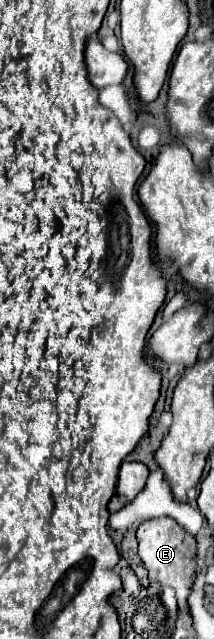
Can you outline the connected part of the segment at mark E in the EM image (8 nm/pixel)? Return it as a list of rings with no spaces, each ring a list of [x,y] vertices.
[[[161,516],[161,518],[151,518],[137,528],[137,542],[139,542],[139,556],[145,564],[145,568],[149,570],[149,574],[159,584],[175,588],[177,604],[179,604],[179,608],[185,608],[187,598],[189,598],[191,588],[193,588],[193,582],[189,580],[189,576],[195,574],[195,570],[187,564],[187,556],[191,554],[189,546],[193,542],[193,538],[187,536],[185,530],[181,530],[173,518]]]

